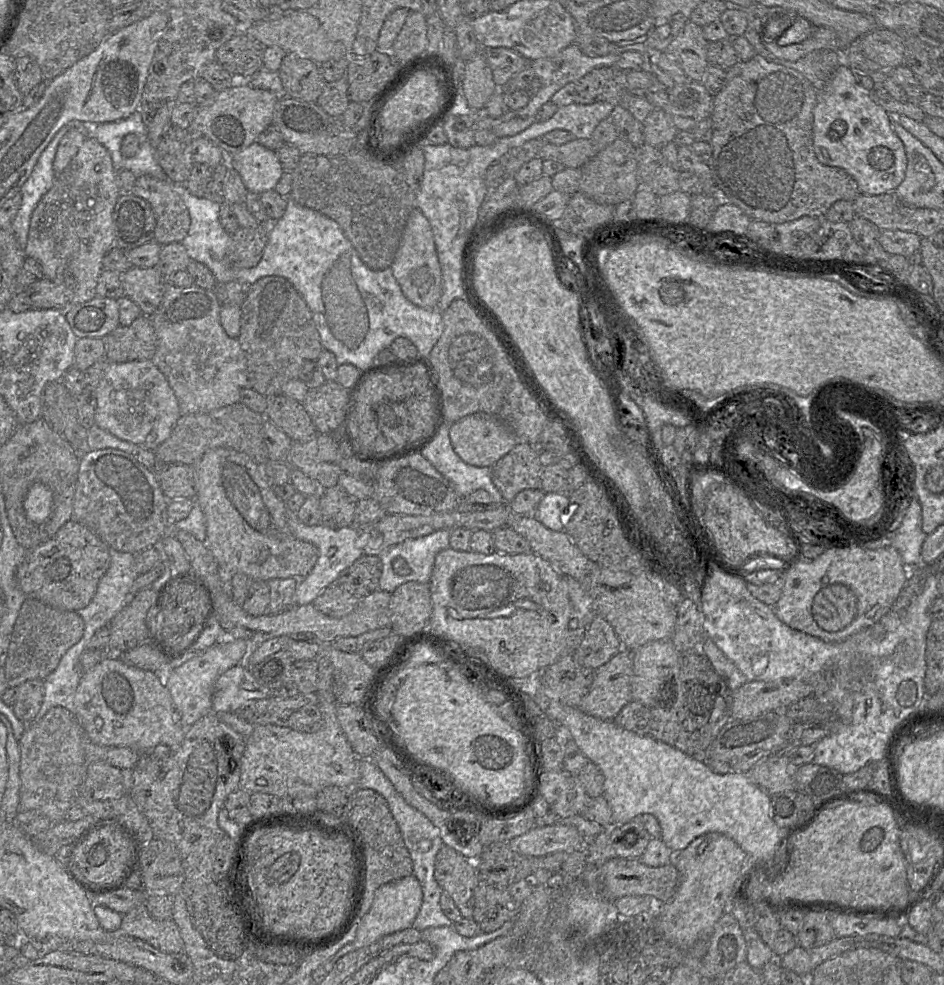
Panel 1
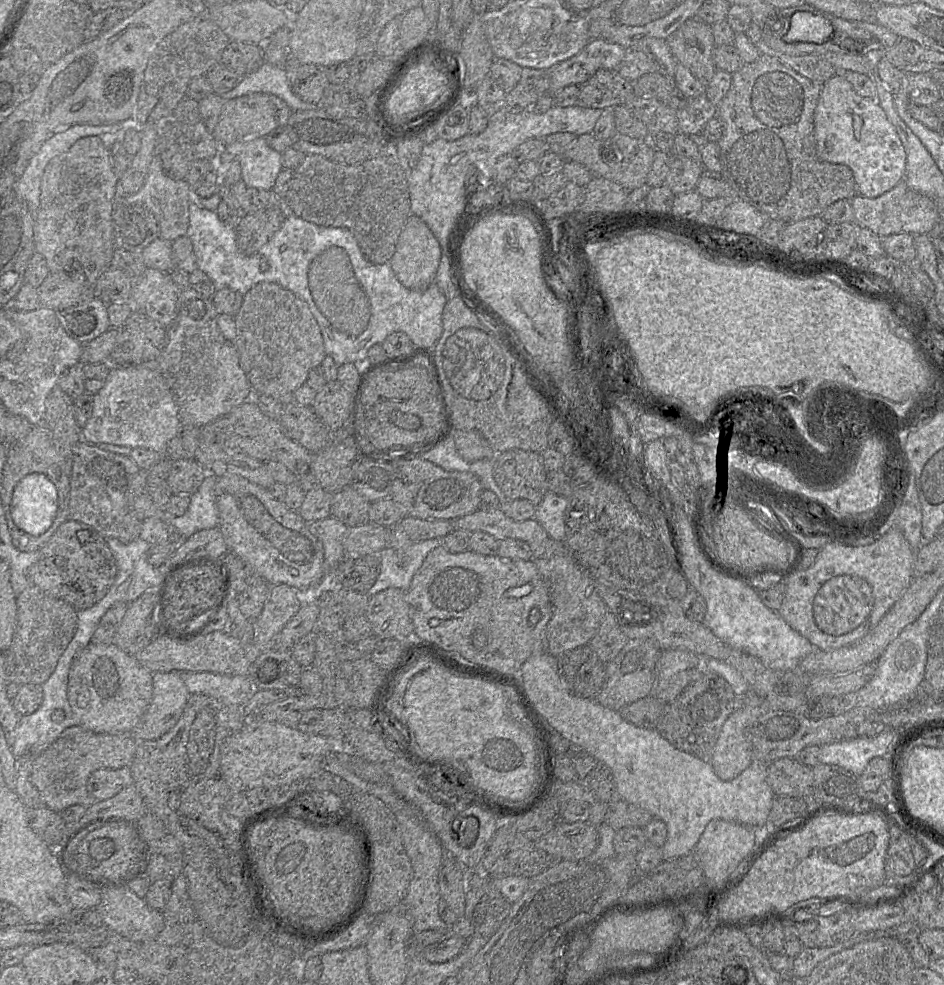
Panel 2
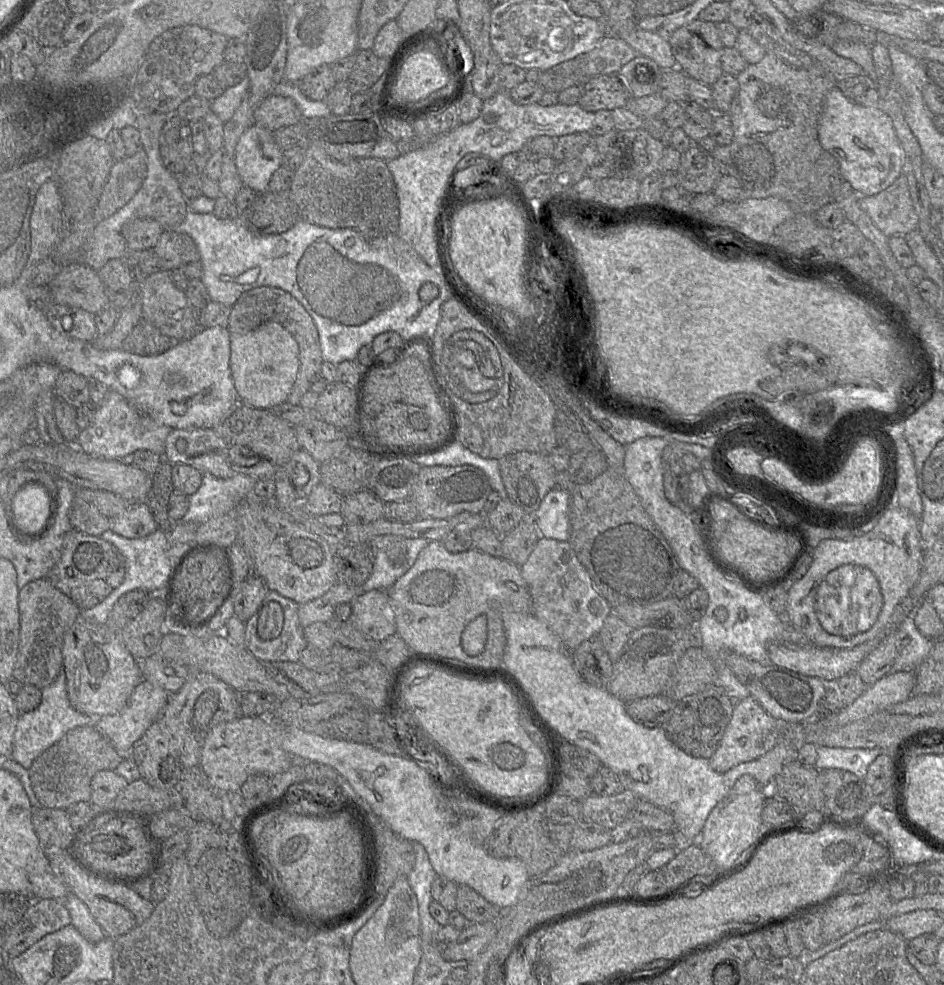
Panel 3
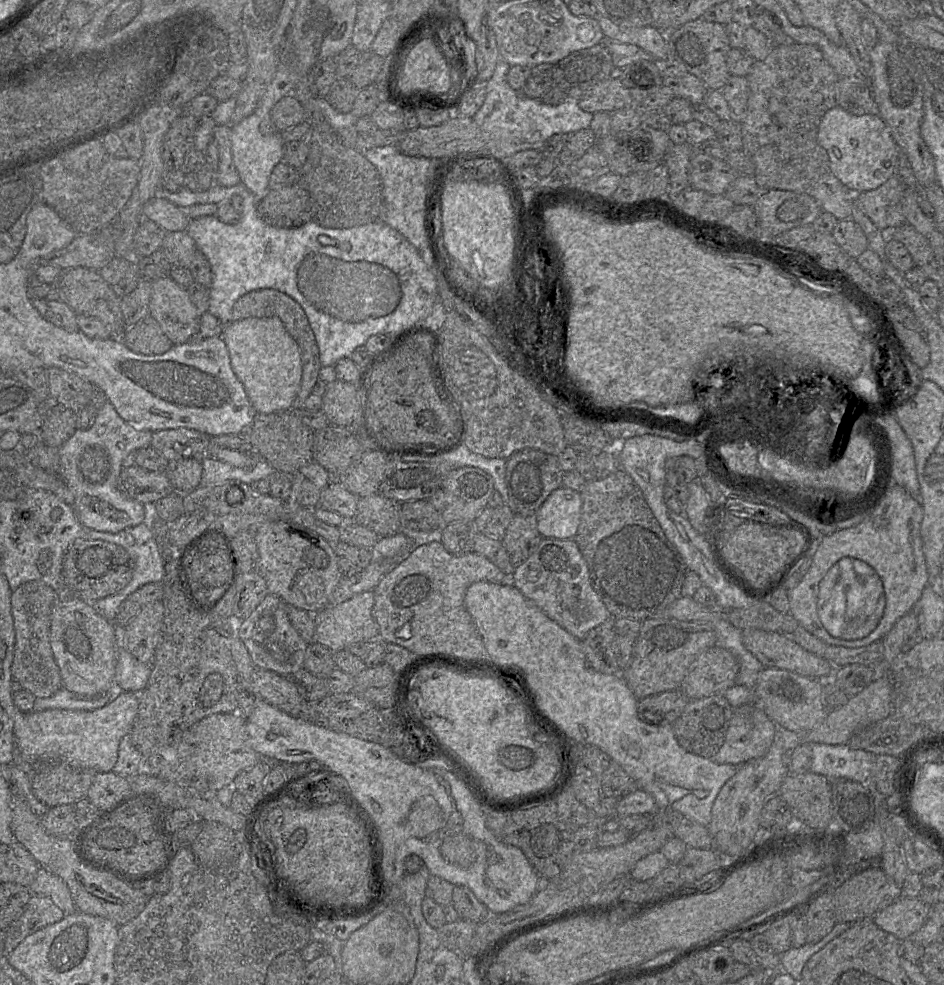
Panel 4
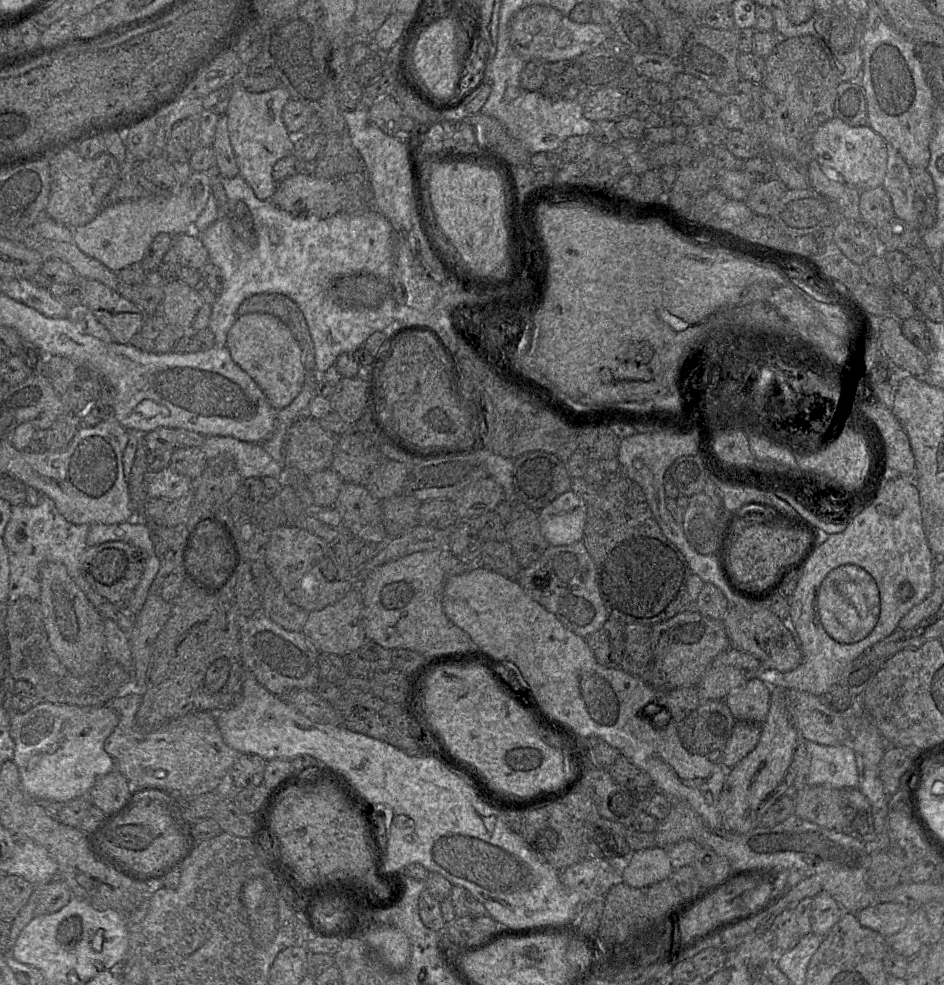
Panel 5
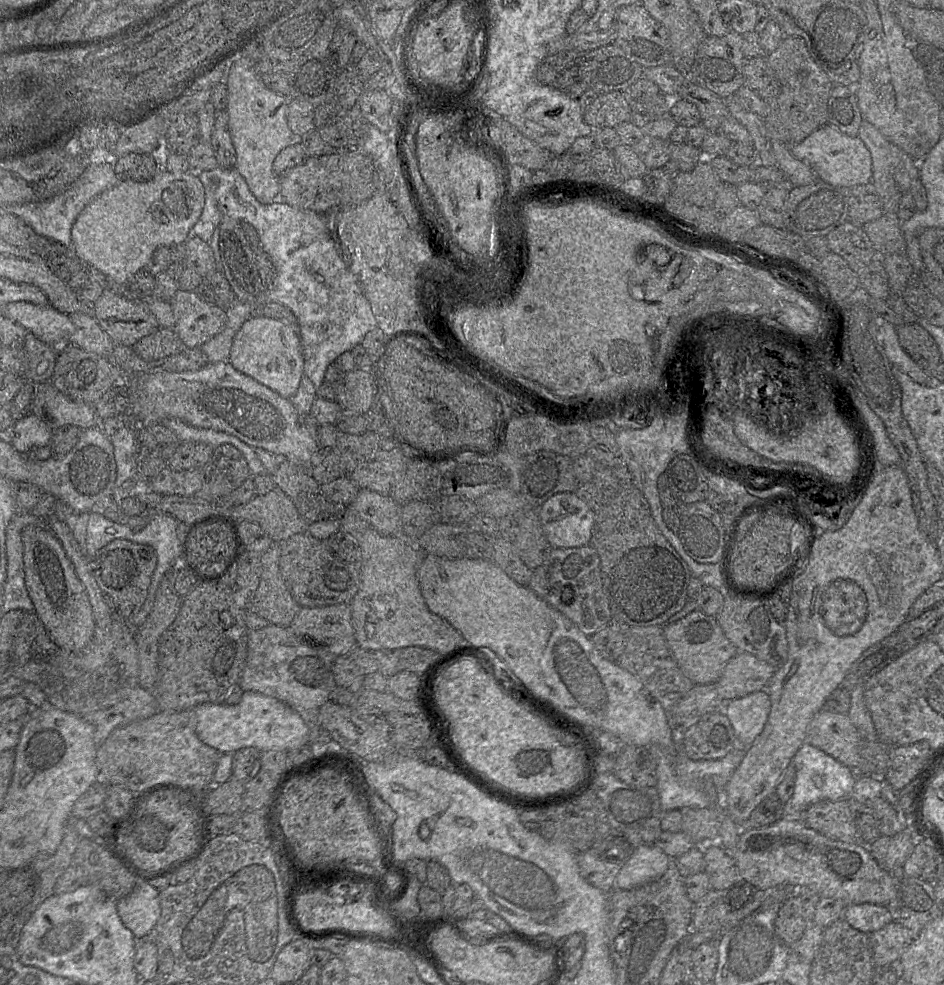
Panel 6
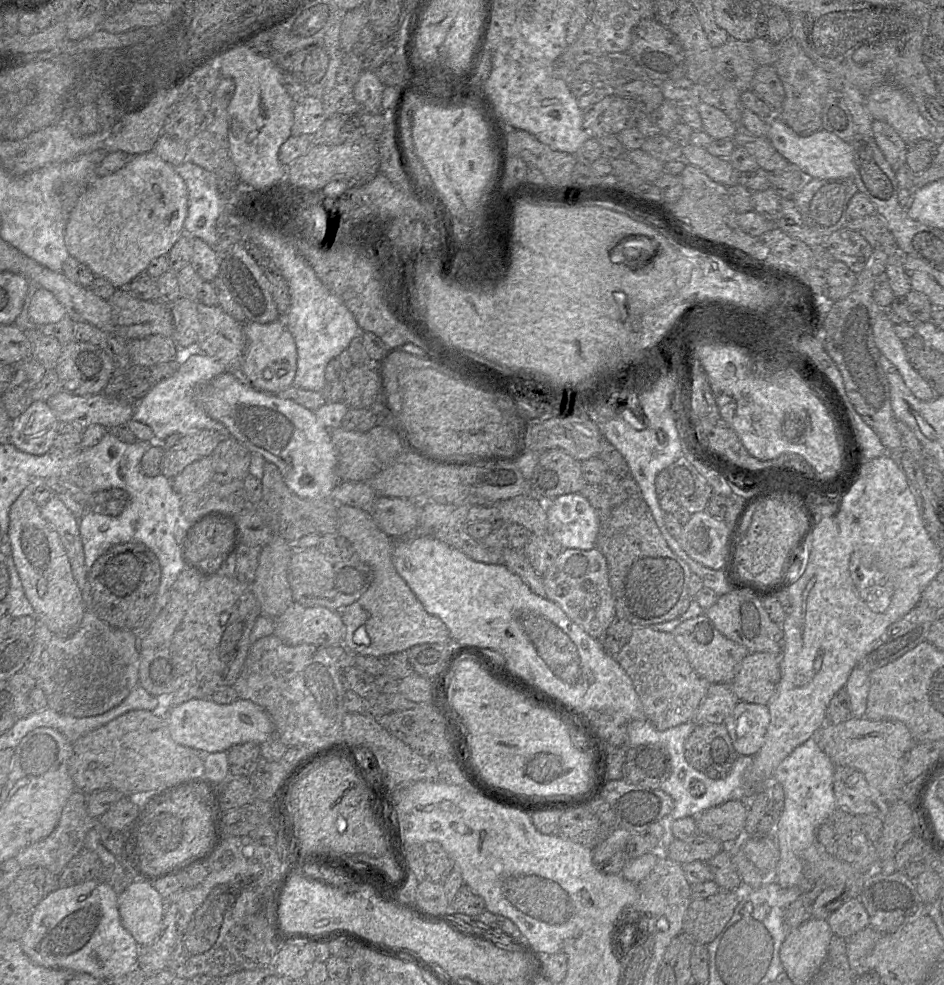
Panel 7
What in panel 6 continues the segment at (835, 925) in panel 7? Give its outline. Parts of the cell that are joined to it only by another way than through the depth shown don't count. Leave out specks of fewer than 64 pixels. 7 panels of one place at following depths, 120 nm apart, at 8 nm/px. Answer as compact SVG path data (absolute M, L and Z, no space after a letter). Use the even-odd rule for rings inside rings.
M870 903L847 905L842 918L851 927L869 934L892 922L887 906Z

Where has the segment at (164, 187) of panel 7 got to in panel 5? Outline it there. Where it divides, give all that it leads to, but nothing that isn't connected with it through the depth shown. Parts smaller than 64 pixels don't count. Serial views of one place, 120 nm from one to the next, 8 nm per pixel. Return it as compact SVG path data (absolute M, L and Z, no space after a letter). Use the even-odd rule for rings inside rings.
M194 171L176 190L157 197L143 197L106 205L88 224L73 229L73 242L88 256L118 272L134 263L141 263L153 239L160 233L172 236L185 234L205 209L211 192L210 175Z

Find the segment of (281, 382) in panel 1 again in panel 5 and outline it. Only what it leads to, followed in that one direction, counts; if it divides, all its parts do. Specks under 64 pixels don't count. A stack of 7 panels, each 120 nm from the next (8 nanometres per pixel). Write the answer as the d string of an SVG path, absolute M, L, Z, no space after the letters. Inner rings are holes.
M278 293L255 294L246 298L237 310L240 317L252 313L267 313L283 321L297 340L308 376L317 376L314 344L305 317L298 305Z

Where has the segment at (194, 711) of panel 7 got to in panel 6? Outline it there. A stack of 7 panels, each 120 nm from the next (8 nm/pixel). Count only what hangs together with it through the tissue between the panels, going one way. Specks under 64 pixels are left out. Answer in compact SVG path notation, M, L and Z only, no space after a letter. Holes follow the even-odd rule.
M244 691L235 705L205 703L193 708L197 718L195 732L206 745L220 754L232 754L241 748L253 747L262 751L291 751L309 743L324 743L325 734L319 728L309 728L303 718L289 705L272 696L254 691Z

